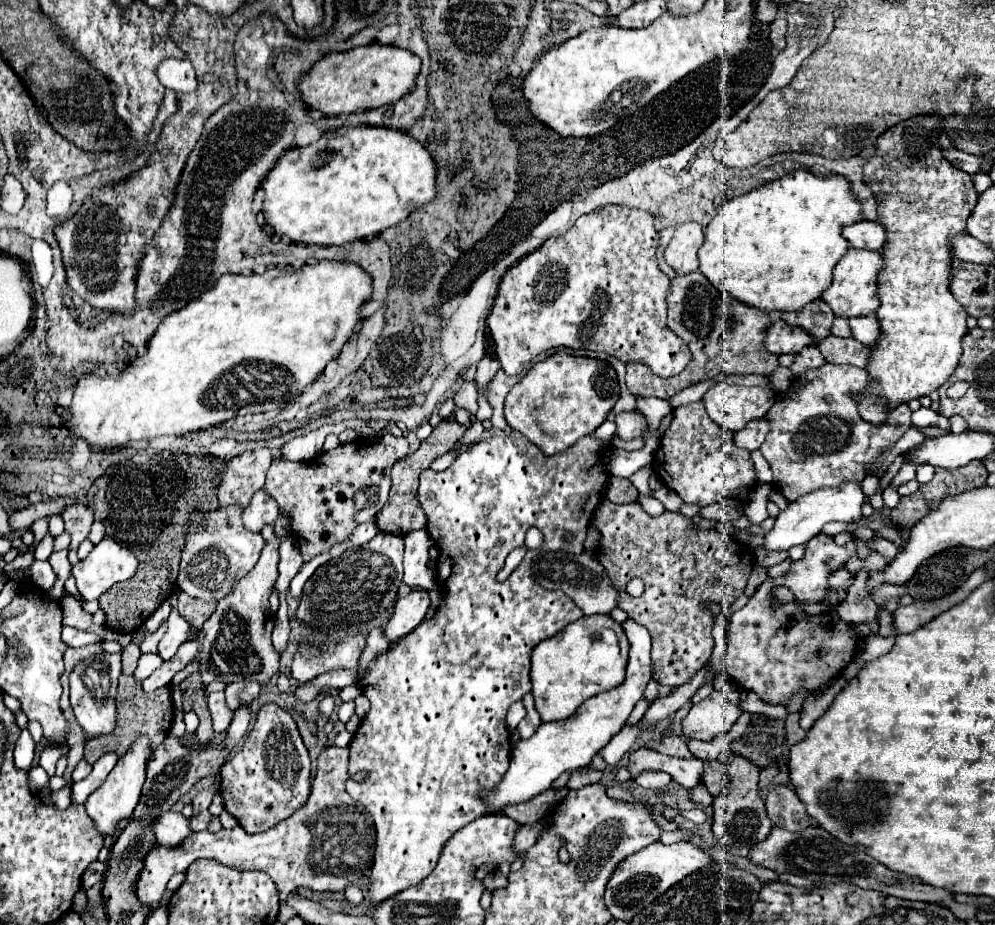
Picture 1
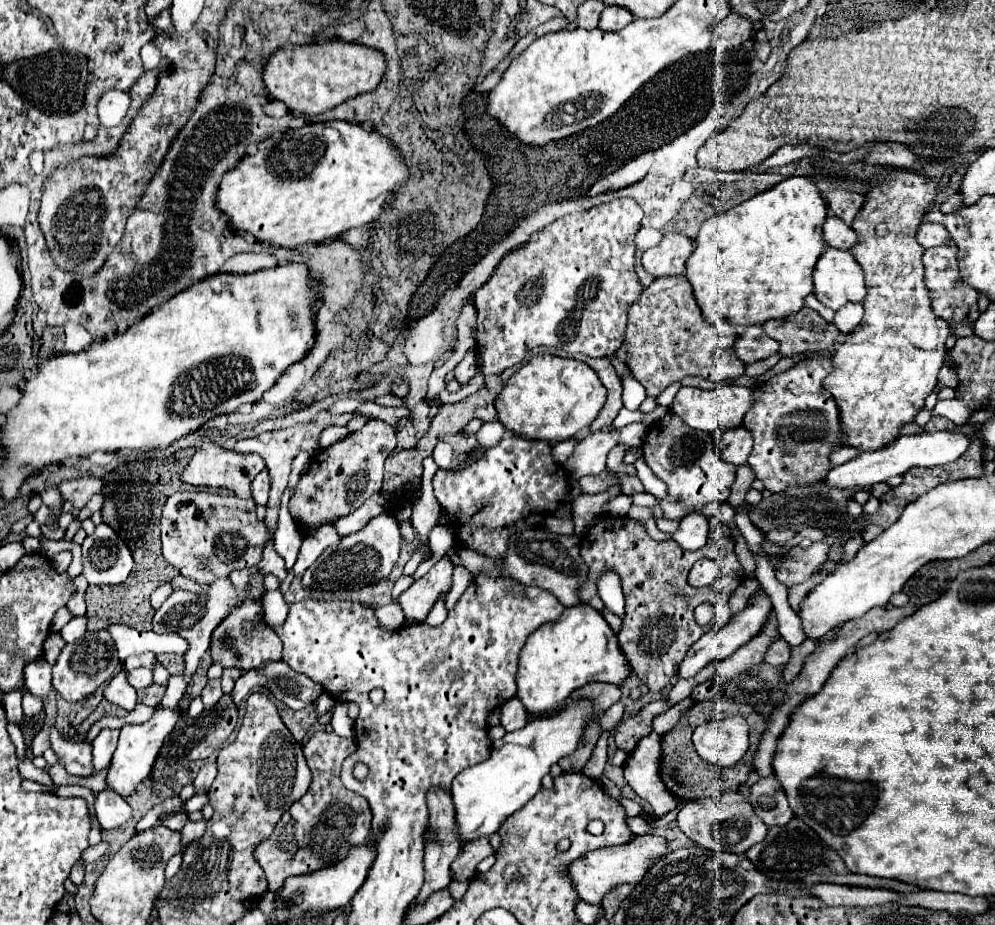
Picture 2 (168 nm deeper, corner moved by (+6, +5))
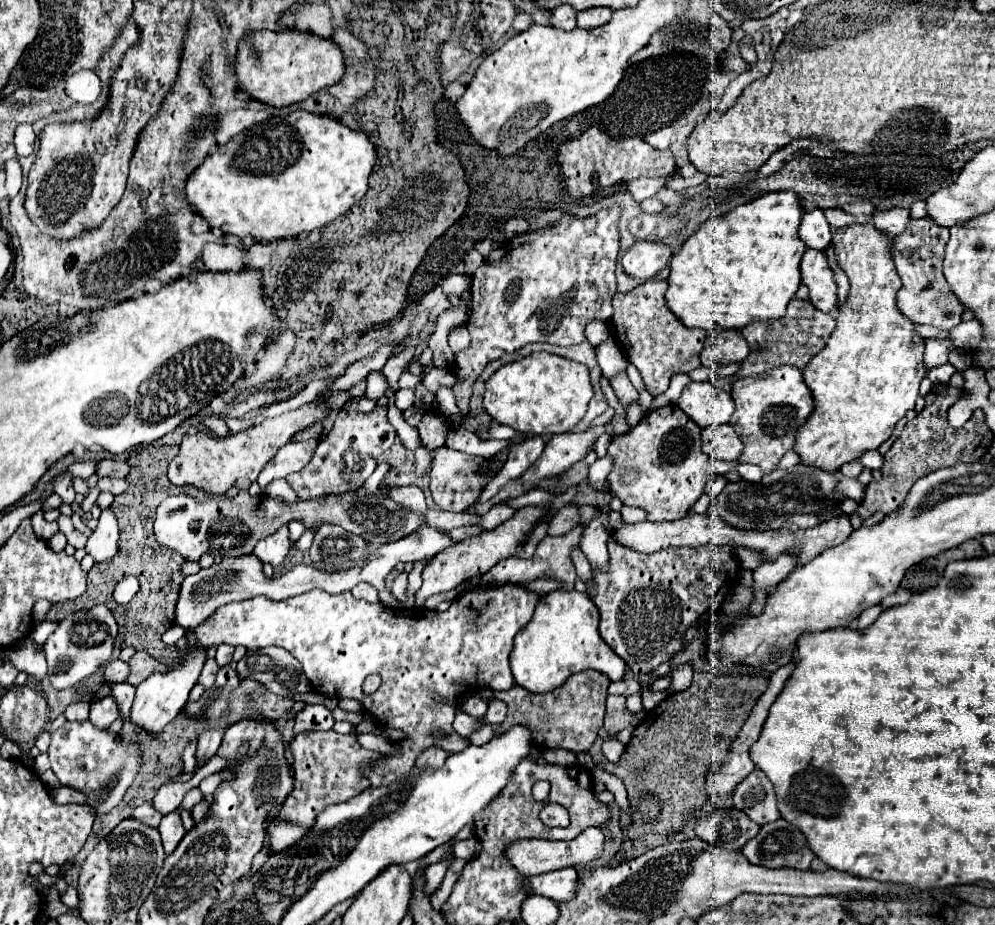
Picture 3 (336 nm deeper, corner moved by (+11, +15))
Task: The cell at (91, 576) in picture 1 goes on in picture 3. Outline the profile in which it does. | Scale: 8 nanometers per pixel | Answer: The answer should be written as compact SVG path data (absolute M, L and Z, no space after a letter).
M105 509L99 517L99 525L93 531L93 535L87 539L87 553L93 555L97 563L113 559L119 551L117 547L119 541L119 529L117 529L117 519L111 509Z

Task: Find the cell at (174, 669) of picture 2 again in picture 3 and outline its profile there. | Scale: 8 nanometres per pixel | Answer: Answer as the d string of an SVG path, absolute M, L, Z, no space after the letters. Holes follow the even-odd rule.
M147 445L131 453L129 457L131 473L127 475L129 487L125 493L117 495L111 505L119 521L119 553L107 563L93 565L87 575L87 591L75 601L55 603L47 613L45 621L59 621L65 615L77 613L81 609L89 609L97 603L105 603L109 605L109 609L113 611L119 623L119 635L115 641L117 647L121 649L135 647L141 651L147 651L147 645L151 643L149 639L153 639L153 643L159 641L161 635L173 625L177 595L181 589L181 581L185 579L185 575L181 575L181 565L185 563L185 559L179 553L169 551L167 547L161 547L157 543L153 535L153 521L155 521L155 509L165 497L185 493L183 487L175 487L167 479L167 465L177 457L177 453L179 453L177 445ZM125 575L137 575L137 579L141 581L141 593L137 593L131 603L119 605L113 601L111 593L117 581L123 579Z

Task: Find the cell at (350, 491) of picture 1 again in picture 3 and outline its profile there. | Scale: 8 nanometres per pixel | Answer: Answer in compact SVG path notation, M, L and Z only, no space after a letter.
M377 405L369 413L345 413L339 411L333 429L319 441L313 459L285 481L293 487L299 499L323 497L327 493L355 491L361 487L377 467L379 455L395 441L395 427L387 419L387 405Z

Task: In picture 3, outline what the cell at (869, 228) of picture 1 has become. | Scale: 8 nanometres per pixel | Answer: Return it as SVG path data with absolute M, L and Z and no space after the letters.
M821 209L807 211L807 213L801 217L799 239L801 239L807 247L811 247L811 249L825 249L825 247L829 247L831 237L833 237L831 225L827 223L827 219L825 219L825 215L823 215Z

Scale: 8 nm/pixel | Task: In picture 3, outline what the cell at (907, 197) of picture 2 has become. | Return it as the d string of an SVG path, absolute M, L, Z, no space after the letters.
M857 223L833 233L837 263L849 277L849 295L845 303L837 307L837 327L833 329L825 349L817 353L803 369L803 379L813 395L813 411L799 427L793 445L793 451L799 455L803 465L837 473L841 465L855 461L865 451L879 449L881 443L891 437L895 423L915 407L919 397L919 383L925 377L925 343L921 337L913 335L913 323L897 313L895 295L897 289L901 289L901 281L893 269L893 259L889 257L889 241L891 237L887 233L877 233L877 229L873 229L869 223Z

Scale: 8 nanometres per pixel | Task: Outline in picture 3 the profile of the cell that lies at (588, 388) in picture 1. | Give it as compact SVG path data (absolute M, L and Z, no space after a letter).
M533 353L521 361L503 365L489 377L483 407L493 421L509 425L519 433L557 435L571 431L583 419L591 397L589 371L581 363L565 361L551 353Z

